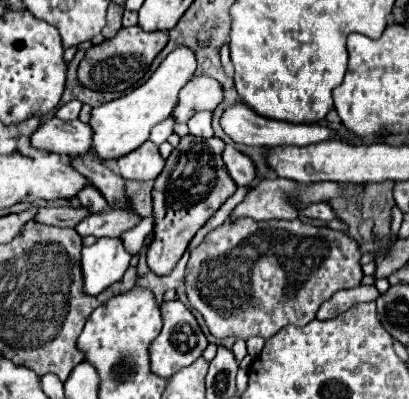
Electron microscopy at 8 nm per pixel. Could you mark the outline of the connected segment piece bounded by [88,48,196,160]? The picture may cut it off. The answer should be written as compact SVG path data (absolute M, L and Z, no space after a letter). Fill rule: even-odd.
M178 48L164 58L164 62L158 66L158 70L150 76L148 82L144 82L142 86L118 100L92 108L88 126L92 128L92 150L96 152L96 156L100 160L116 160L142 146L148 140L150 130L172 114L174 104L178 102L178 92L192 78L194 70L194 52L190 52L190 48Z

